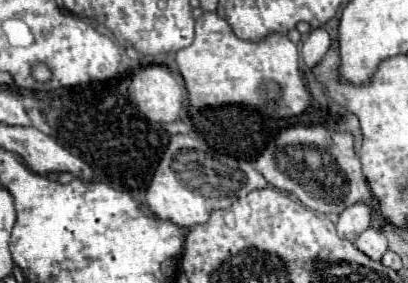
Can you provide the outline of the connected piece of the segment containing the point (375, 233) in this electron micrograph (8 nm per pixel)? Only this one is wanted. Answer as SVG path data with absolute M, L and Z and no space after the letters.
M370 227L356 239L356 247L362 253L366 253L370 259L380 261L382 255L388 251L388 241L386 241L386 235L380 229Z

